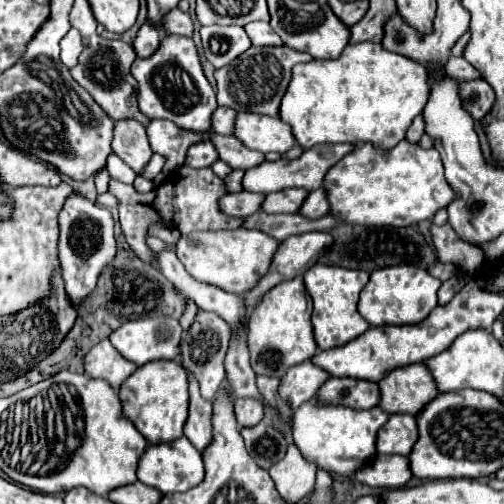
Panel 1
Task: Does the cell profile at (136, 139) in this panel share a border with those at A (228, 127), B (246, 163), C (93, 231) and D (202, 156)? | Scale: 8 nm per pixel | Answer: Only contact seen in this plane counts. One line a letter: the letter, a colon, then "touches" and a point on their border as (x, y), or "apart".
A: apart
B: apart
C: apart
D: apart

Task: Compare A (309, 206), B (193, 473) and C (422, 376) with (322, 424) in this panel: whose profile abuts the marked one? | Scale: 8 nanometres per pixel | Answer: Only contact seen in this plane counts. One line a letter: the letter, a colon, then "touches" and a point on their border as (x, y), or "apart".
A: apart
B: apart
C: touches (384, 410)

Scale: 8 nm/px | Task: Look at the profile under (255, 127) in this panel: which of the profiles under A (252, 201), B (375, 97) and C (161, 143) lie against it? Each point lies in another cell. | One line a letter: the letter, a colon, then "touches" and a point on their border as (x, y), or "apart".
A: apart
B: touches (290, 127)
C: apart

